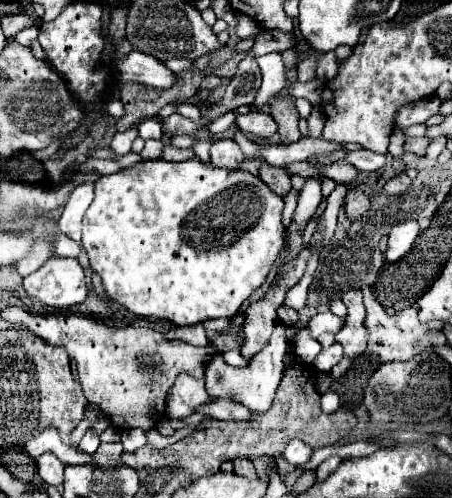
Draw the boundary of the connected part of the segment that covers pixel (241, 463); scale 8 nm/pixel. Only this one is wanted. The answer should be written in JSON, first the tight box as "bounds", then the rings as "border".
{"bounds":[234,458,258,478],"border":[[[236,458],[234,460],[234,472],[240,474],[240,476],[246,476],[246,478],[258,478],[252,462],[250,460],[244,460],[244,458]]]}

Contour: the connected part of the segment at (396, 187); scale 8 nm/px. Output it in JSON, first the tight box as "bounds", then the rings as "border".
{"bounds":[384,172,412,194],"border":[[[400,172],[398,176],[394,176],[394,178],[390,178],[386,182],[384,192],[386,194],[400,194],[400,192],[406,192],[410,188],[410,184],[412,184],[412,180],[408,178],[408,174],[406,172]]]}

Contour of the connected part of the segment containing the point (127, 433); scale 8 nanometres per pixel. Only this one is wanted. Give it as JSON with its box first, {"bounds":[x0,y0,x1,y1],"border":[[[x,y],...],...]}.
{"bounds":[120,430,146,452],"border":[[[122,430],[120,442],[124,446],[124,452],[136,452],[146,444],[146,436],[142,434],[142,430]]]}

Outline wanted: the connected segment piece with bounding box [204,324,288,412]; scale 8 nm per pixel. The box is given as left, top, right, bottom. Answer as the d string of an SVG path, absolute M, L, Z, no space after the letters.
M276 324L274 334L270 338L270 344L266 348L262 348L252 360L250 366L244 368L232 368L228 366L220 354L216 354L210 364L206 366L206 392L210 398L228 398L234 402L244 404L246 408L250 408L252 412L266 412L274 400L274 394L278 390L278 384L282 380L282 372L284 372L284 364L282 358L288 350L288 338L286 338L286 326L284 324Z

